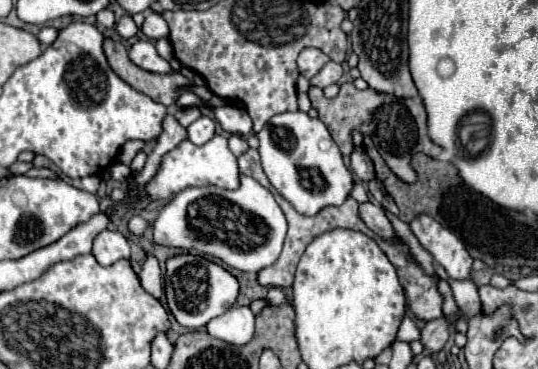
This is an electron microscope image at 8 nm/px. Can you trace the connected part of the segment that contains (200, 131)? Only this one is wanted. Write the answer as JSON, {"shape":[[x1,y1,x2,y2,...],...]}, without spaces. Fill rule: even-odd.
{"shape":[[201,115,197,121,193,121,189,127,187,127,187,133,189,133,189,141,195,143,195,145,203,145,207,143,209,139,213,139,215,135,215,121]]}

